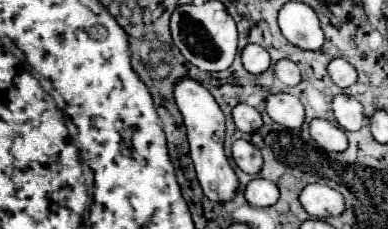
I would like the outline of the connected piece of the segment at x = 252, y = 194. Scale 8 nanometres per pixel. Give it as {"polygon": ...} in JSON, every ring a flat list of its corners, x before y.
{"polygon":[[254,178,248,186,246,186,246,192,244,192,246,200,256,206,256,208,268,208,268,206,274,206,280,198,280,192,278,192,278,186,274,182,268,182,268,180,262,180,262,178]]}

